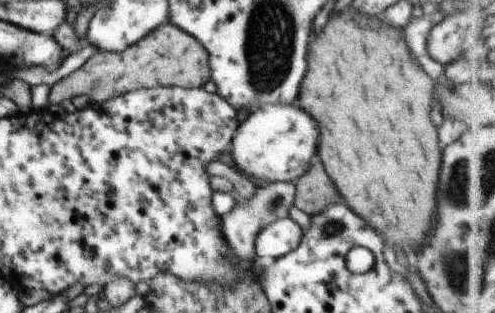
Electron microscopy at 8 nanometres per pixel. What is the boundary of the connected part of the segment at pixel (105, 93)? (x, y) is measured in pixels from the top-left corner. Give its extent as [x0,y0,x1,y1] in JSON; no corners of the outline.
[45,22,210,110]

